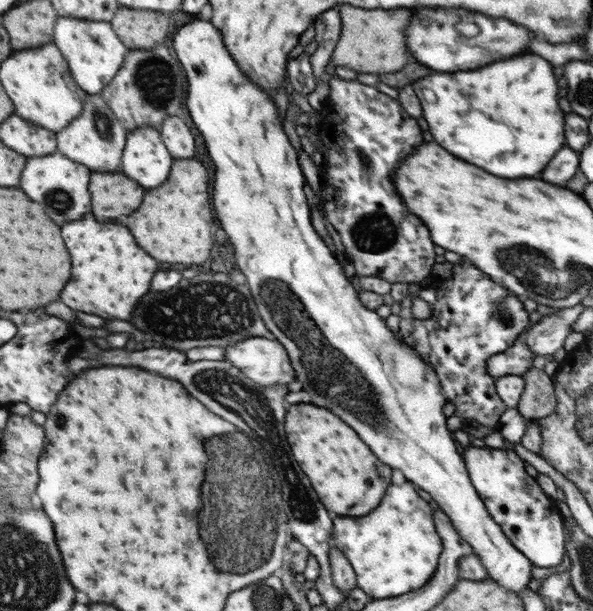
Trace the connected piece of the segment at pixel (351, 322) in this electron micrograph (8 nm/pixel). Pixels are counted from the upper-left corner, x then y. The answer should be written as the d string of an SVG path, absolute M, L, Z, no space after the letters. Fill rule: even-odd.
M208 19L180 27L178 33L174 33L172 43L178 61L186 67L188 75L186 108L206 143L210 161L214 163L214 211L218 211L218 223L234 247L236 265L253 292L258 313L270 327L270 333L289 352L302 391L312 395L310 403L338 411L334 415L346 419L346 423L350 423L350 427L374 447L370 451L374 451L382 463L398 469L410 483L432 497L436 509L448 516L456 533L472 548L472 554L478 558L488 578L519 594L533 586L530 576L533 564L513 546L489 514L476 488L468 481L463 457L460 457L450 431L446 429L446 417L442 415L444 395L440 392L433 368L424 363L408 344L394 339L382 319L356 299L356 291L342 275L342 268L328 245L316 235L316 229L312 229L312 211L302 193L304 177L296 153L282 131L270 94L250 81L230 59L230 54L222 47L221 32Z

